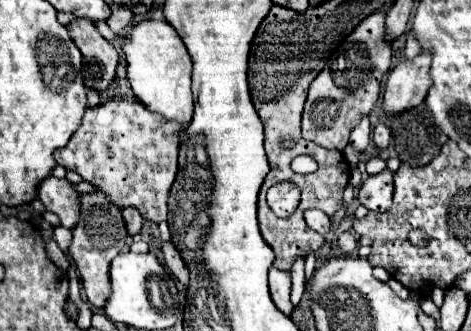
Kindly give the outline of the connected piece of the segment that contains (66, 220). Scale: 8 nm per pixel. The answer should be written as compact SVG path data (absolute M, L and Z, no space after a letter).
M49 176L39 186L39 200L49 212L55 212L61 220L61 226L75 228L79 222L79 204L81 194L73 188L71 182Z

